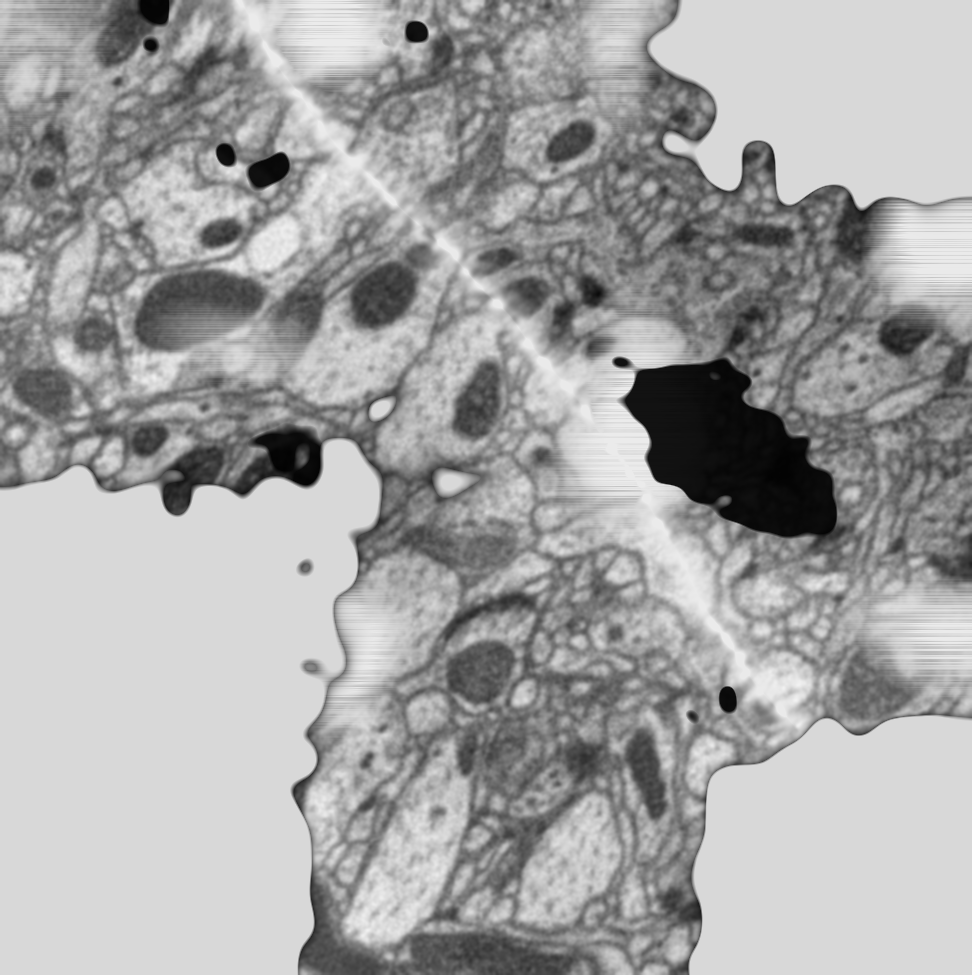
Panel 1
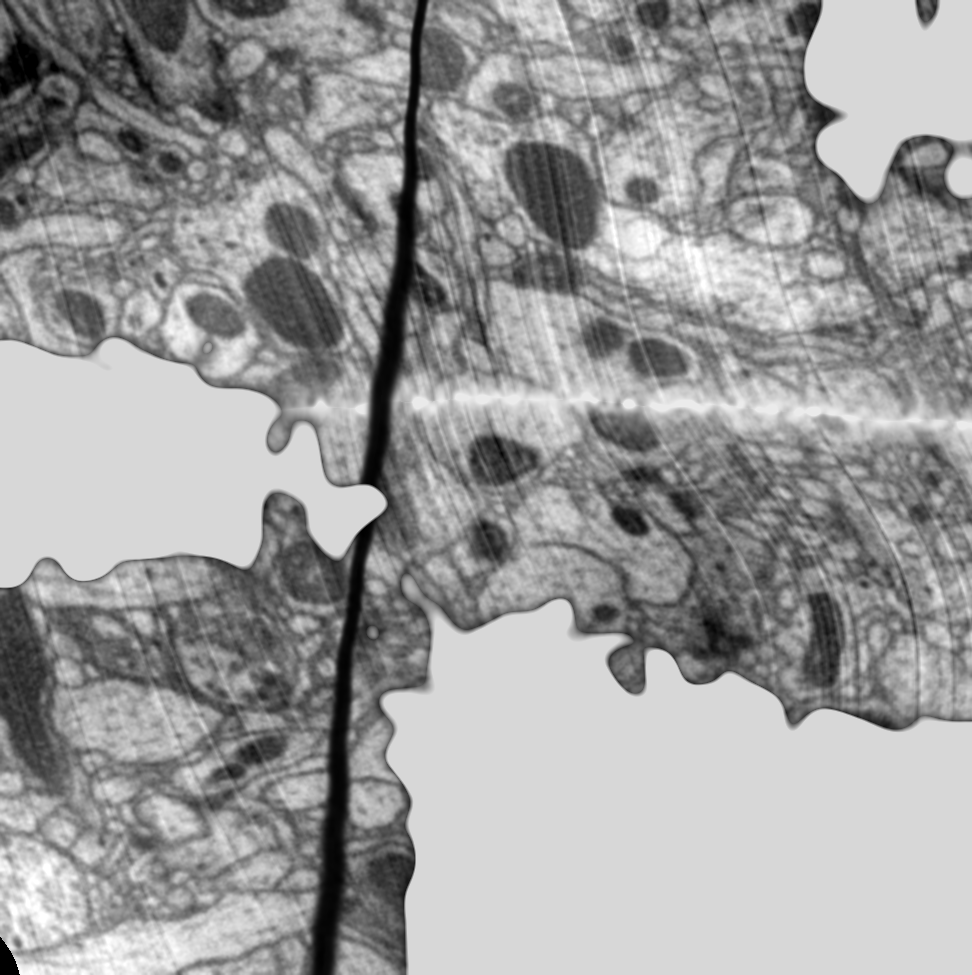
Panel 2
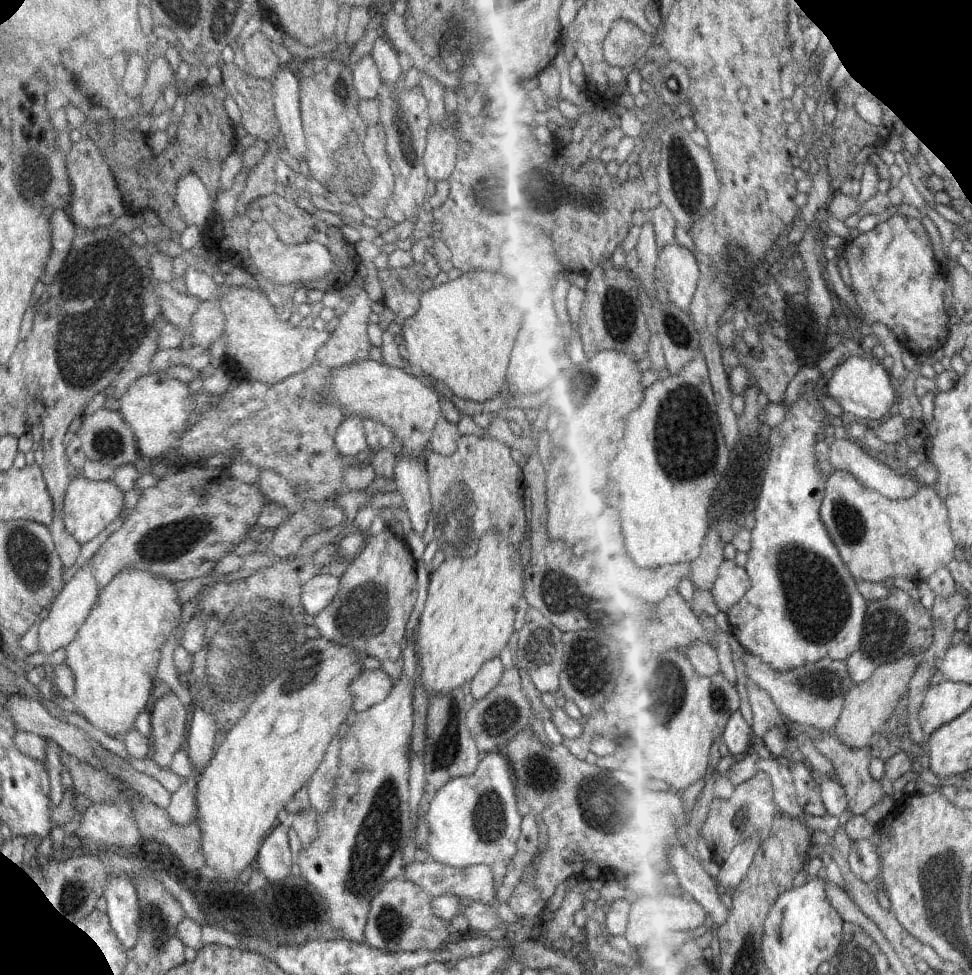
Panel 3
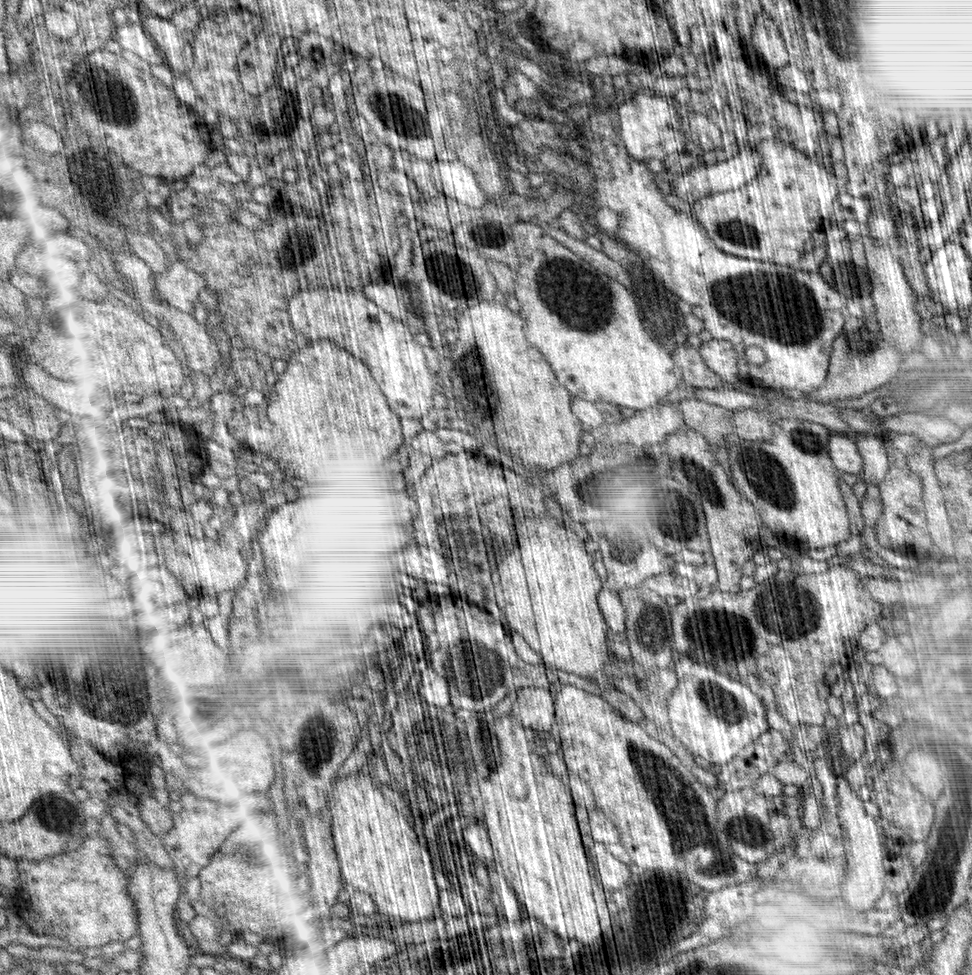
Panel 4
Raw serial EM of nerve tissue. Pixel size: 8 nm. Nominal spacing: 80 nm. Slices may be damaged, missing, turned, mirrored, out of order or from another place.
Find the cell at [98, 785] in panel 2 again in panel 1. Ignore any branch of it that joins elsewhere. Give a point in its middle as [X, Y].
[632, 904]

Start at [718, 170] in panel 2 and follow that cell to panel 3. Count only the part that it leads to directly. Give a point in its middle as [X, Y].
[847, 456]

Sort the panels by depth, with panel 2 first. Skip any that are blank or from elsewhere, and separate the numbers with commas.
2, 1, 4, 3

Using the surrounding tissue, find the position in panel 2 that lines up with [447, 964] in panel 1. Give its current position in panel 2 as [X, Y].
[4, 638]

